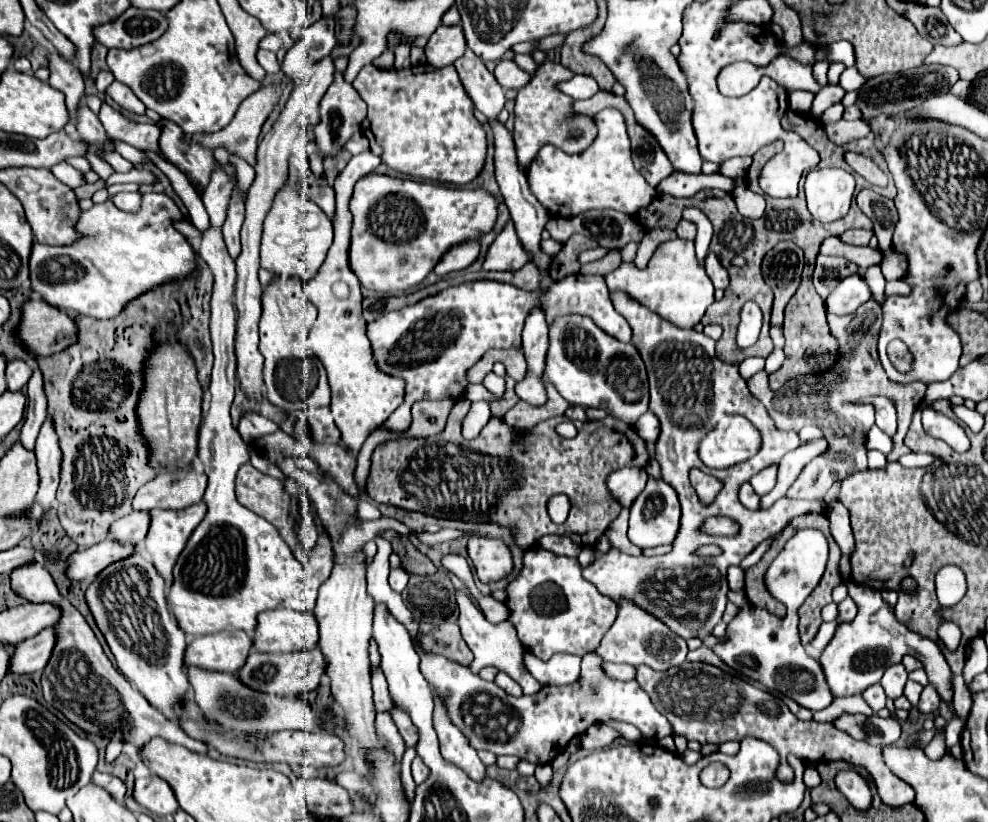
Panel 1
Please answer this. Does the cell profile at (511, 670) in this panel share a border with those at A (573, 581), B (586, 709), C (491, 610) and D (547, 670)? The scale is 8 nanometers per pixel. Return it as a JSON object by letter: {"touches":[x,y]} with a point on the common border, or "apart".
{"A":{"touches":[517,634]},"B":{"touches":[533,693]},"C":{"touches":[490,620]},"D":{"touches":[529,671]}}

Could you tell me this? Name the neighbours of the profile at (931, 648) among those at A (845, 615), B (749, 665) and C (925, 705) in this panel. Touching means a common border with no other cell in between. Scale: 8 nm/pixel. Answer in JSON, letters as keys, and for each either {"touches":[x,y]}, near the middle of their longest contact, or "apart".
{"A":{"touches":[856,612]},"B":{"touches":[825,678]},"C":{"touches":[937,691]}}

